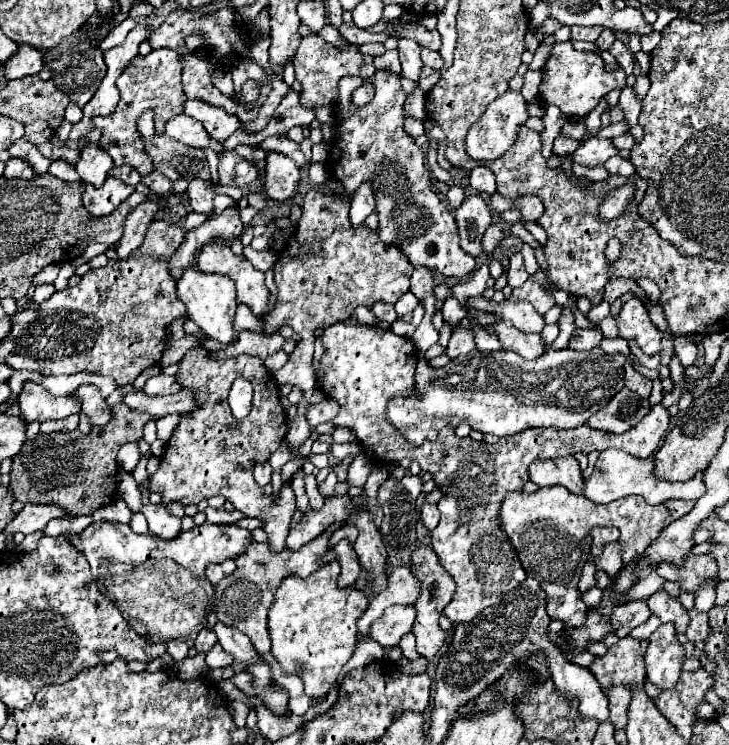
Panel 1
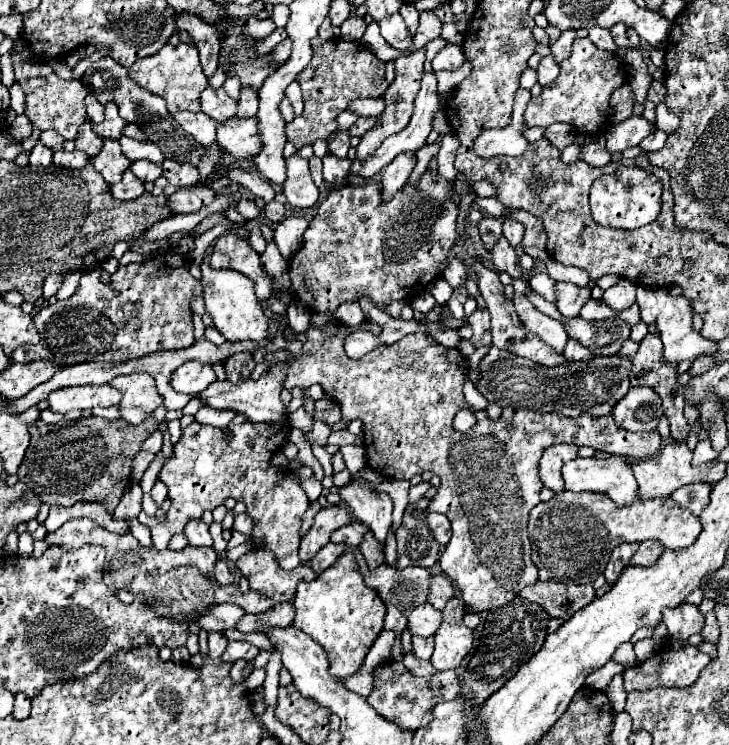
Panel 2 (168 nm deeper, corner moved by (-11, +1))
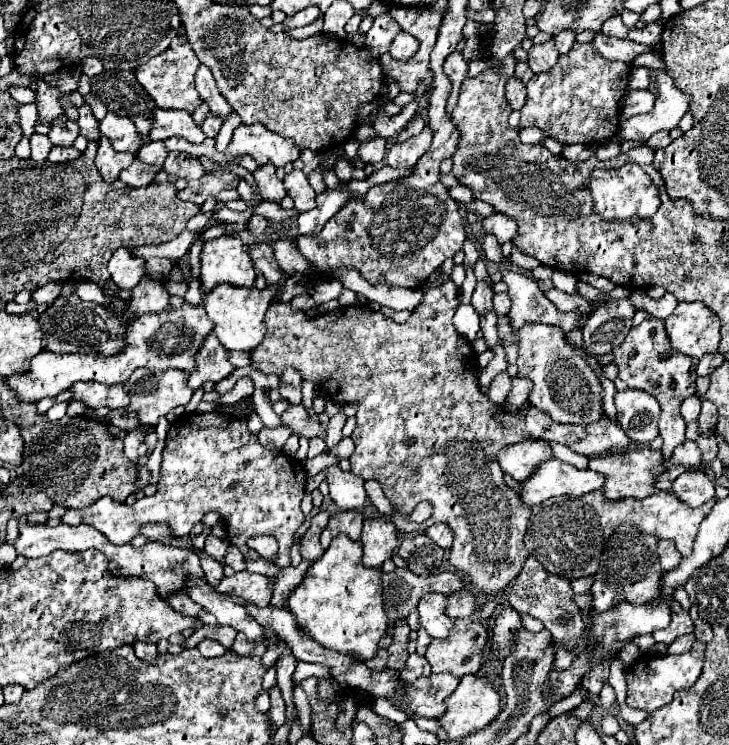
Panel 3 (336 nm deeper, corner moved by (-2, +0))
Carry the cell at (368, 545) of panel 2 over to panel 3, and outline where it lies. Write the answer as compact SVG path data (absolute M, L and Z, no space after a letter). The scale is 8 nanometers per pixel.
M367 519L363 525L363 565L365 567L381 567L399 547L397 529L391 521L385 519Z

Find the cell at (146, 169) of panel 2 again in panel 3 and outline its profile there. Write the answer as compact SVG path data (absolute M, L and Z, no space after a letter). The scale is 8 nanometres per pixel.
M155 141L155 143L147 143L139 149L137 159L141 159L143 163L151 163L151 165L163 165L163 161L167 159L169 151L165 147L163 141Z

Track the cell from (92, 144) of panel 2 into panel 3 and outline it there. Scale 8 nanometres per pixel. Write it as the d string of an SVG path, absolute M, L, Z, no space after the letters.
M83 103L79 107L79 119L77 119L79 127L81 127L81 135L89 141L99 139L99 121L95 119L91 107L87 107L87 103Z

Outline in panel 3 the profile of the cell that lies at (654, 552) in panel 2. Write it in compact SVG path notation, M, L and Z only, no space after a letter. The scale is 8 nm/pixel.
M659 541L659 549L657 549L657 553L659 553L659 559L661 559L661 567L665 569L665 571L673 571L679 563L681 563L681 553L677 551L677 547L675 547L675 543L671 543L671 541Z

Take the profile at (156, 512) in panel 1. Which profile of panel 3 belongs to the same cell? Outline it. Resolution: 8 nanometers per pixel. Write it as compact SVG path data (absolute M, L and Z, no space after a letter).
M209 535L203 551L205 551L207 555L215 557L215 559L225 559L225 555L227 555L227 547L229 547L227 541L221 541L221 539L217 539L215 535Z

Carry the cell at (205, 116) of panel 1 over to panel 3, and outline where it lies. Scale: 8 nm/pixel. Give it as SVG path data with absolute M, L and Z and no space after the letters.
M239 125L225 153L235 157L249 153L259 165L273 163L275 167L285 167L287 163L295 163L301 151L293 139L275 135L263 125Z

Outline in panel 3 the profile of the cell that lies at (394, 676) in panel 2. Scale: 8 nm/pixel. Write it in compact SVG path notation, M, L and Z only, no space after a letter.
M439 673L431 677L421 677L413 683L403 683L401 695L401 709L407 715L417 717L439 717L447 707L443 707L445 699L455 691L459 679L451 673Z

